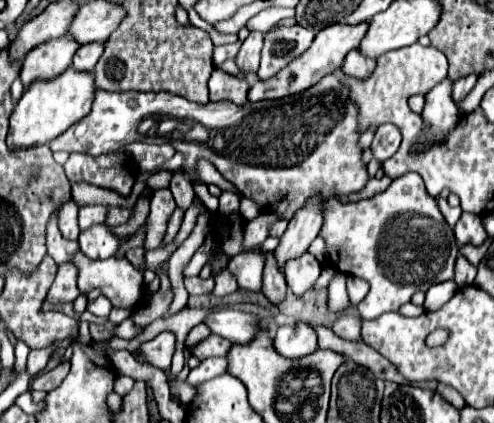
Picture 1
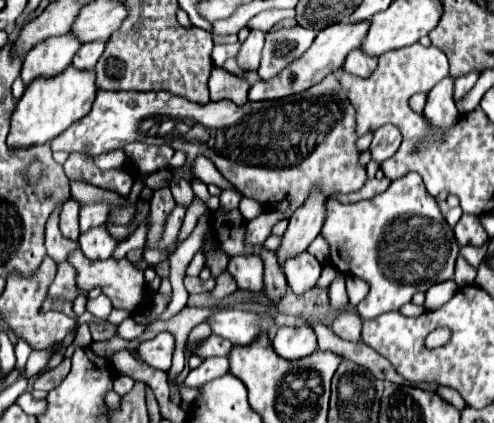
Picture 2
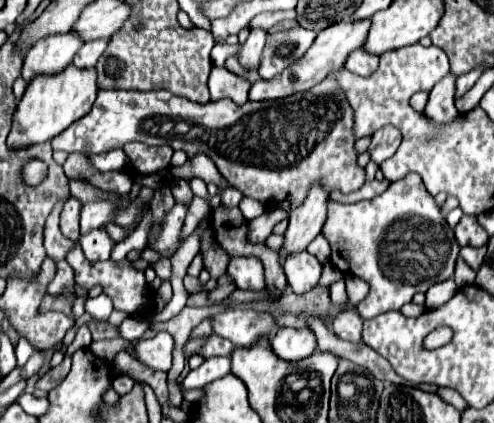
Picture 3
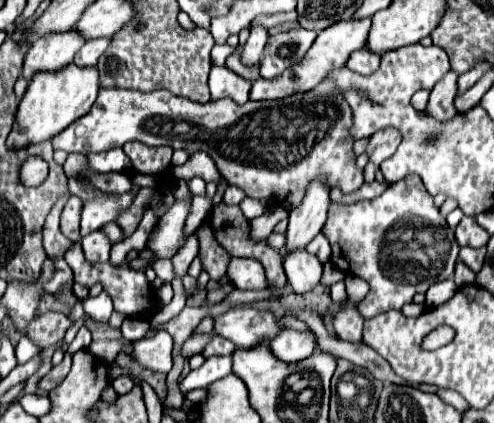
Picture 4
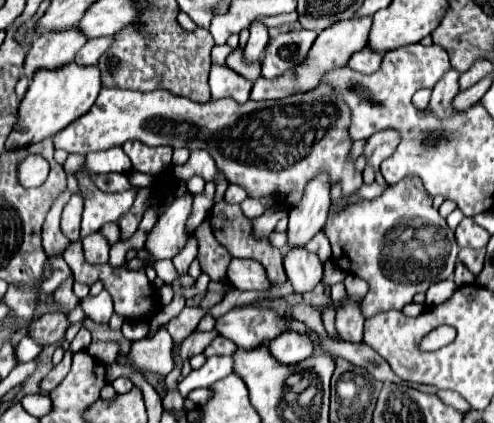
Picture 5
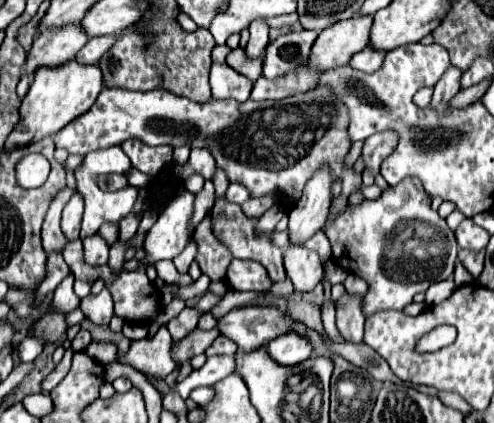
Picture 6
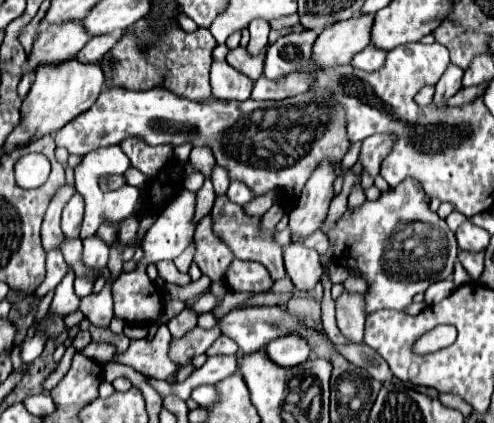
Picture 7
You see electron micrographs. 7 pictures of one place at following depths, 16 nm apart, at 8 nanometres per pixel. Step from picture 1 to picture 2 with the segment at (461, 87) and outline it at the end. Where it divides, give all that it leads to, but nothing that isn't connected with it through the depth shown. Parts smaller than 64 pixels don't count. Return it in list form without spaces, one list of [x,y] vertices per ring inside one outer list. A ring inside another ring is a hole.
[[[470,72],[470,74],[466,74],[466,76],[462,76],[462,78],[458,78],[456,82],[454,82],[454,100],[458,102],[458,100],[462,100],[470,90],[472,90],[472,86],[476,84],[476,80],[478,80],[478,72]]]

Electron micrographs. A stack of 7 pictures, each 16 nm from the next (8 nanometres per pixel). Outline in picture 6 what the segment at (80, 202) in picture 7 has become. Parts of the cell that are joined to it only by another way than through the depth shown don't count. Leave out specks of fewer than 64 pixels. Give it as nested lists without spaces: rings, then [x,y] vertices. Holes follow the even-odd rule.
[[[74,194],[70,202],[64,206],[61,218],[61,229],[68,240],[80,238],[82,212],[84,212],[84,198],[80,194]]]

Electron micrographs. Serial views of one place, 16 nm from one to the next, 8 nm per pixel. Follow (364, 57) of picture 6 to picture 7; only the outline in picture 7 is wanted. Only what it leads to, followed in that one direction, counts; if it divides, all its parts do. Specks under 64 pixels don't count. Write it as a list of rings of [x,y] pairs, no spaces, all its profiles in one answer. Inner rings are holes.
[[[368,46],[360,54],[356,54],[350,64],[354,68],[364,70],[364,72],[376,72],[384,64],[384,60],[386,60],[386,52],[384,50],[378,50],[374,46]]]

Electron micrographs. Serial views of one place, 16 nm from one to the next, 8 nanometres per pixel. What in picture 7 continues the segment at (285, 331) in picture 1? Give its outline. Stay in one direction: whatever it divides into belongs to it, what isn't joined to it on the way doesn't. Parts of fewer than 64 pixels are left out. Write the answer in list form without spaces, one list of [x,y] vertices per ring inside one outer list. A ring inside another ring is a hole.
[[[280,336],[280,340],[272,340],[266,348],[268,356],[282,368],[292,368],[308,360],[312,348],[302,336]]]

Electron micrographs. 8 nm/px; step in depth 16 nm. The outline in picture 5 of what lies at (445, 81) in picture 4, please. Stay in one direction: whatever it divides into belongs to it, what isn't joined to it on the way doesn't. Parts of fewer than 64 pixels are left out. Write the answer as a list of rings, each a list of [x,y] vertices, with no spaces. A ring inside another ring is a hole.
[[[448,70],[442,76],[442,80],[434,86],[428,110],[436,118],[448,118],[448,116],[452,116],[452,112],[454,112],[452,100],[458,94],[458,78],[460,78],[460,74],[456,70]]]

